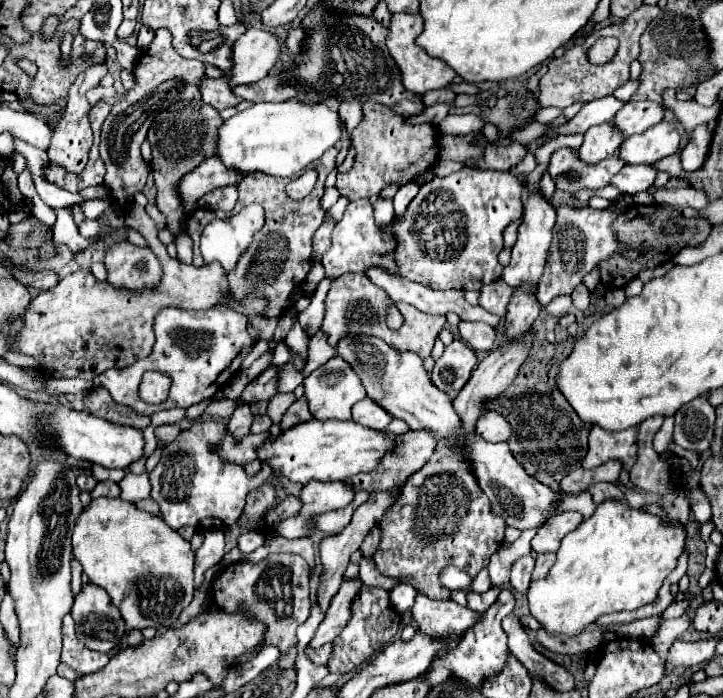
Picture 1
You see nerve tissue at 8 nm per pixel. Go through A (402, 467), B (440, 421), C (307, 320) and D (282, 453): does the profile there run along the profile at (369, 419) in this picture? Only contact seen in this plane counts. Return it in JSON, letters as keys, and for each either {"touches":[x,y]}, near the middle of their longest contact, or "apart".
{"A":"apart","B":{"touches":[381,405]},"C":"apart","D":{"touches":[366,425]}}

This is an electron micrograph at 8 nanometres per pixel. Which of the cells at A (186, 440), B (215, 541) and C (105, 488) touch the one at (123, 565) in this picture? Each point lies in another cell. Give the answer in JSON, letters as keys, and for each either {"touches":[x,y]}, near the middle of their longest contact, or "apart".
{"A":{"touches":[167,523]},"B":{"touches":[194,570]},"C":{"touches":[106,497]}}

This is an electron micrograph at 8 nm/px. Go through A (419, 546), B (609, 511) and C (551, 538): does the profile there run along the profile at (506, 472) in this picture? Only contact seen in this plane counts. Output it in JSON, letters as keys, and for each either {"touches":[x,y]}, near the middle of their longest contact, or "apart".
{"A":{"touches":[480,487]},"B":"apart","C":{"touches":[545,520]}}

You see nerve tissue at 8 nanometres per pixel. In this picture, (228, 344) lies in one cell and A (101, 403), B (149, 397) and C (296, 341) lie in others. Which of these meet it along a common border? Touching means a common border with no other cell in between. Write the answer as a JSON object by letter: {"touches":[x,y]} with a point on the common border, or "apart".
{"A":{"touches":[120,403]},"B":{"touches":[140,381]},"C":"apart"}

